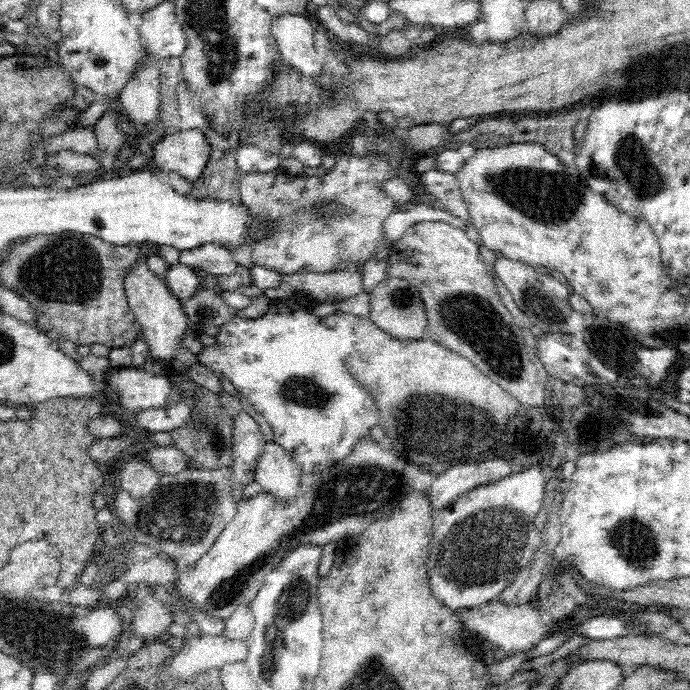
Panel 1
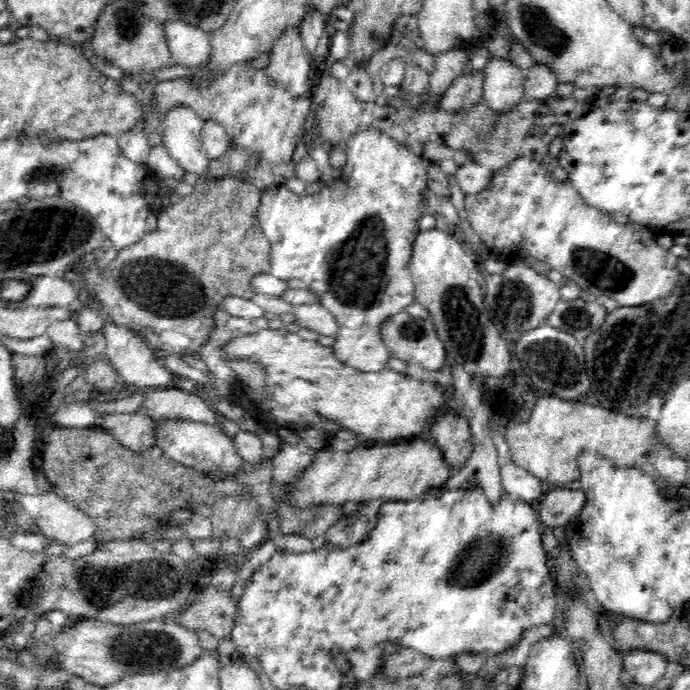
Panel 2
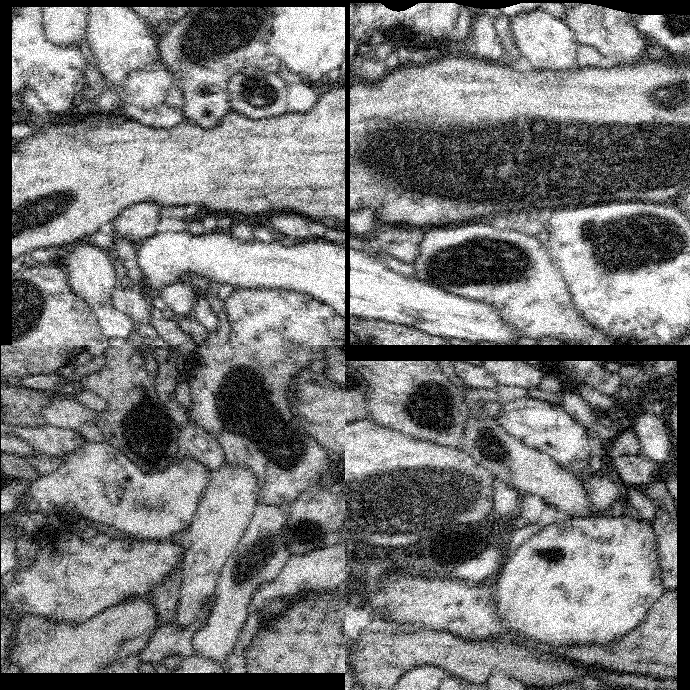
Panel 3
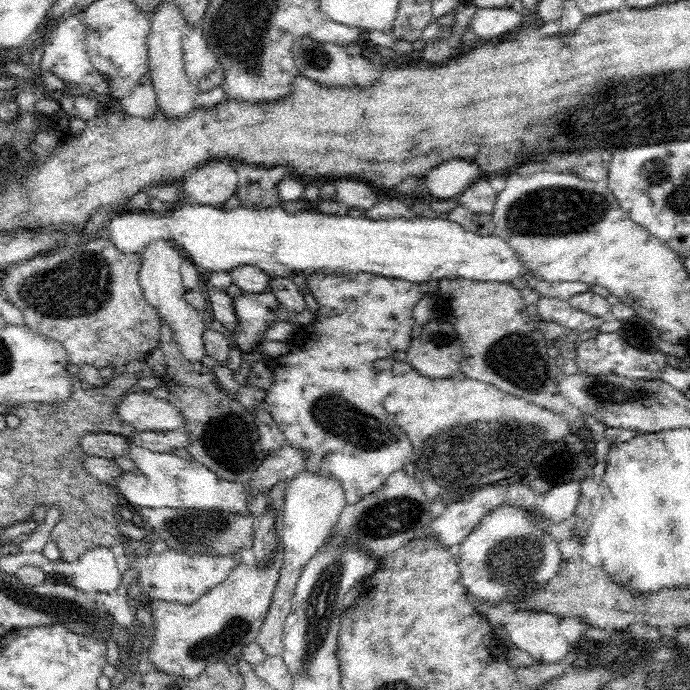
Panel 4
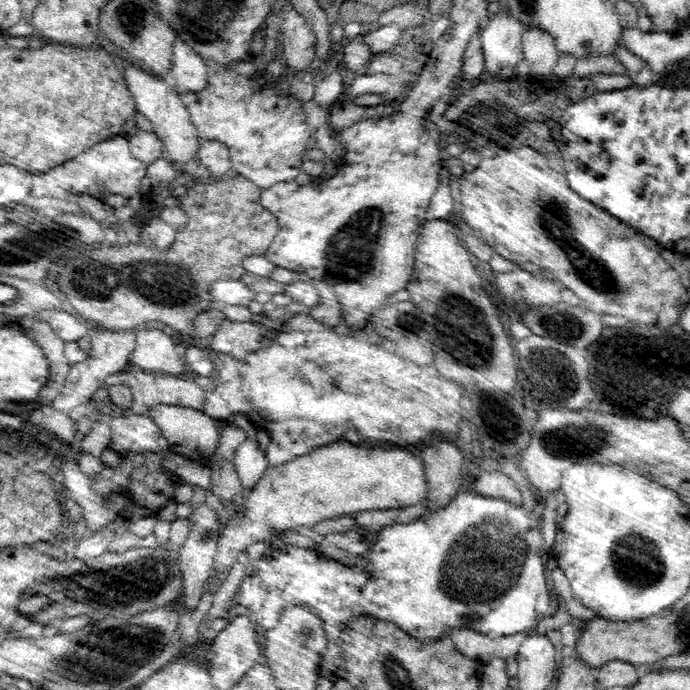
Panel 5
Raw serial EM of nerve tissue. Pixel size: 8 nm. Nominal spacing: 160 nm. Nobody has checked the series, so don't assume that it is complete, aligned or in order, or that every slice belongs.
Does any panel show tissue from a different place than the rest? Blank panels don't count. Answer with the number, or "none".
none

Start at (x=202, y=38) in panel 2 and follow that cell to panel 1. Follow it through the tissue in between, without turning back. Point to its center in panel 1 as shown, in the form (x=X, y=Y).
(x=161, y=31)

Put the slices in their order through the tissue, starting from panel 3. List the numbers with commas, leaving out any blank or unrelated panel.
3, 4, 1, 5, 2

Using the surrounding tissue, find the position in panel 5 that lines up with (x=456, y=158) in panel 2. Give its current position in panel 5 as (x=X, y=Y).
(x=461, y=150)

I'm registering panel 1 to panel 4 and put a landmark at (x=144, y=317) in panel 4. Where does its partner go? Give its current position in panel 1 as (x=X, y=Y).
(x=119, y=294)

